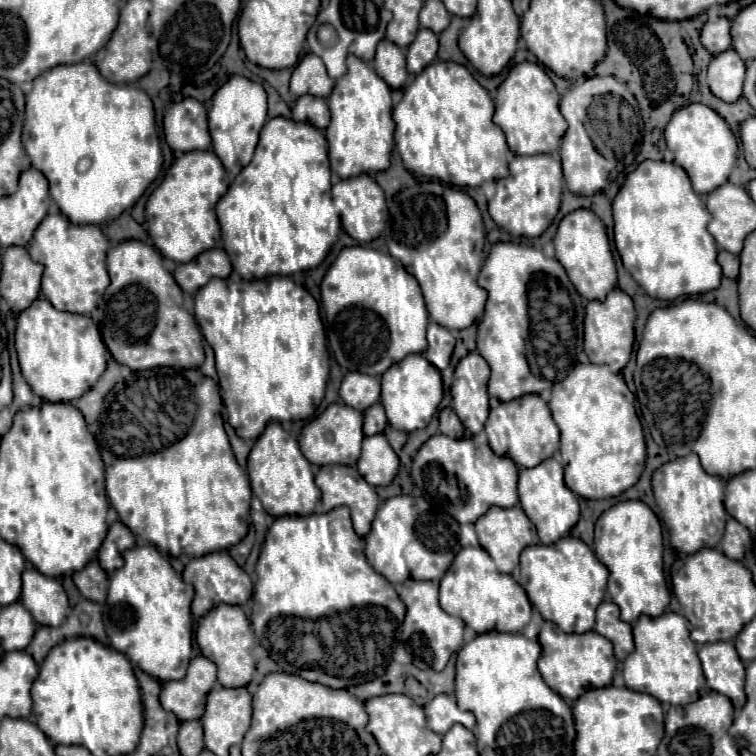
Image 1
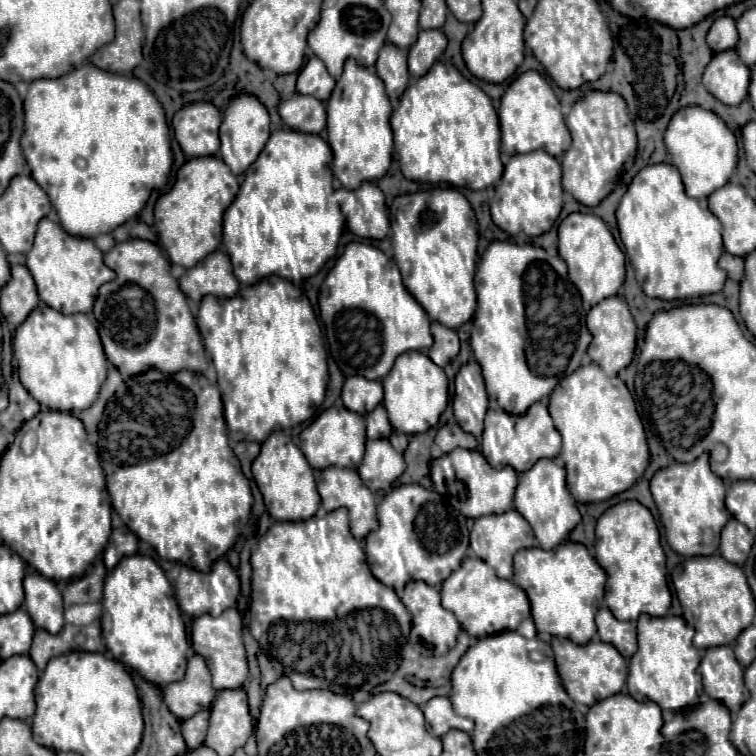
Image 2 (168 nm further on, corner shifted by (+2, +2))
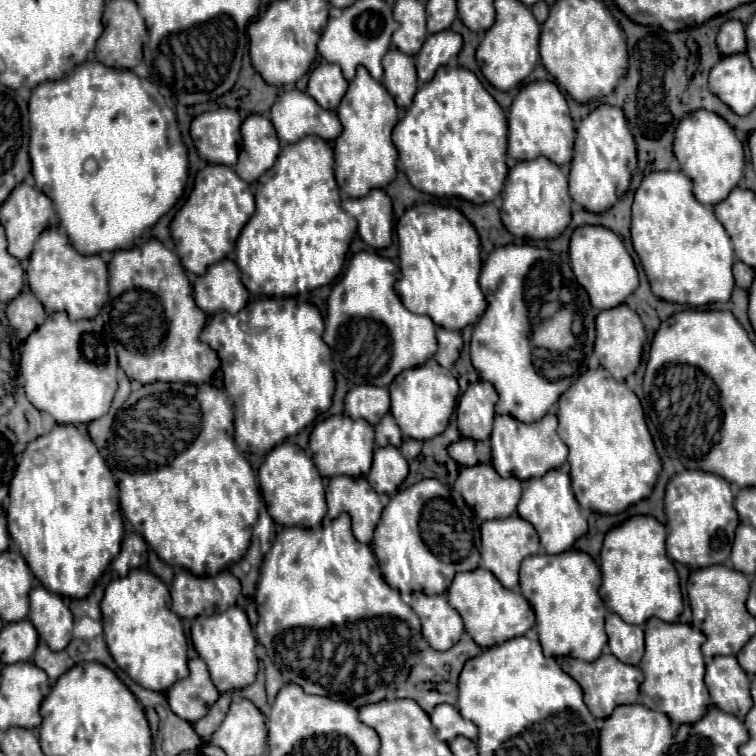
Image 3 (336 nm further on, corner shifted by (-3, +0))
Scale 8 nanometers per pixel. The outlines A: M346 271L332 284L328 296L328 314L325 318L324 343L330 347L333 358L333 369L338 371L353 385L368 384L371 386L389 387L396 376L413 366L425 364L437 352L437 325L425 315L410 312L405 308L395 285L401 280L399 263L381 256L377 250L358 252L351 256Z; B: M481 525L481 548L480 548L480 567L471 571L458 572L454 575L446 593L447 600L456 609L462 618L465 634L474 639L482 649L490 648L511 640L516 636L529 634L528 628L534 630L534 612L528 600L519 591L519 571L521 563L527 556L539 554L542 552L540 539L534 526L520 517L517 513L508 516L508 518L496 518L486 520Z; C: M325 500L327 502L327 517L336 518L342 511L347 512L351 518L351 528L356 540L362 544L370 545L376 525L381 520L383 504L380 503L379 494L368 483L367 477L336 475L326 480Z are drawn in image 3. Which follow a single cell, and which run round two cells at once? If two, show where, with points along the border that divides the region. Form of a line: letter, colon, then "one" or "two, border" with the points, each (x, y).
A: one
B: two, border (480, 567), (485, 567), (506, 587), (517, 590)
C: one

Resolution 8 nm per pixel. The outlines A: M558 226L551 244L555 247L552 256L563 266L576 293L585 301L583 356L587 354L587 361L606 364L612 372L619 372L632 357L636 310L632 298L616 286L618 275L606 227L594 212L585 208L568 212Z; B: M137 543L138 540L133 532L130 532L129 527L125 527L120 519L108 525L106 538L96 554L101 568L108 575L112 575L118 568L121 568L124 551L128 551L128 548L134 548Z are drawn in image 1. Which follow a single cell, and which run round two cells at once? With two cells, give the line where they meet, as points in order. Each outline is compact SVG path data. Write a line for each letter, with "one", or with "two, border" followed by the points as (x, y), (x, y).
A: two, border (616, 287), (601, 300), (593, 299), (585, 302)
B: one

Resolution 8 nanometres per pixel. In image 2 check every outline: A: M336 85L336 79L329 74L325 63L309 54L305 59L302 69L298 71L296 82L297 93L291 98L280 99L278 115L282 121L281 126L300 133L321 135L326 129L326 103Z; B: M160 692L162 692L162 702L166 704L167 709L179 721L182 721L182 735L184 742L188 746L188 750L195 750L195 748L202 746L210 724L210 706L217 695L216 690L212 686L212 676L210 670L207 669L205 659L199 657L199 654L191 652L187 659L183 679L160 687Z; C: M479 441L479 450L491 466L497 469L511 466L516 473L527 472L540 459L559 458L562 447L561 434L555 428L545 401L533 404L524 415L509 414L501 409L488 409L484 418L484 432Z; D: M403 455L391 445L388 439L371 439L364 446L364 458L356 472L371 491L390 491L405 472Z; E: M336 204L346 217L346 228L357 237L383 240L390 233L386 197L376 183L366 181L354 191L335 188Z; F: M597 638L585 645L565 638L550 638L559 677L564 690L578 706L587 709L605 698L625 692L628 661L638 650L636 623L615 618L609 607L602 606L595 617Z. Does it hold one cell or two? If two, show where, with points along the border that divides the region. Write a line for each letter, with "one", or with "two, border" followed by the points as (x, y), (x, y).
A: two, border (297, 93), (316, 97), (325, 103)
B: two, border (209, 709), (200, 709), (193, 715), (181, 720)
C: one
D: one
E: one
F: two, border (596, 638), (610, 643), (628, 660)

